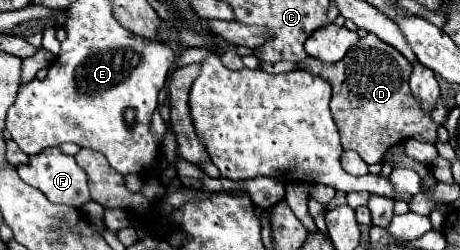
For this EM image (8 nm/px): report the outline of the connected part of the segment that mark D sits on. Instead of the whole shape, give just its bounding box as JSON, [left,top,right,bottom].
[296,33,438,165]

